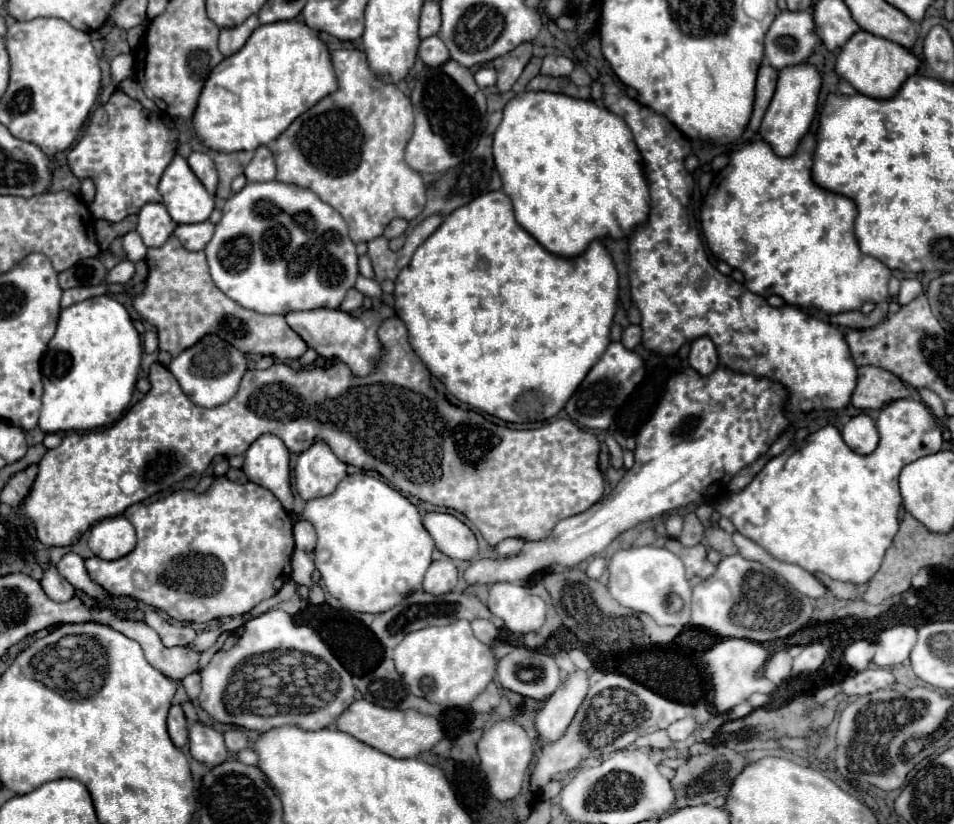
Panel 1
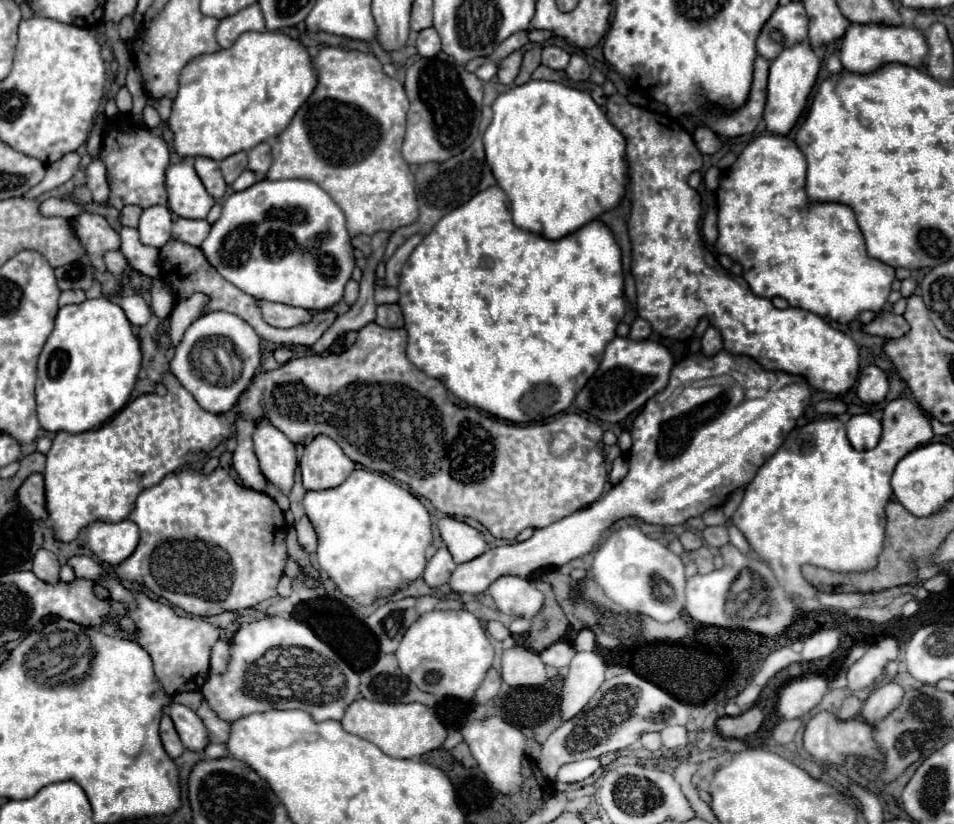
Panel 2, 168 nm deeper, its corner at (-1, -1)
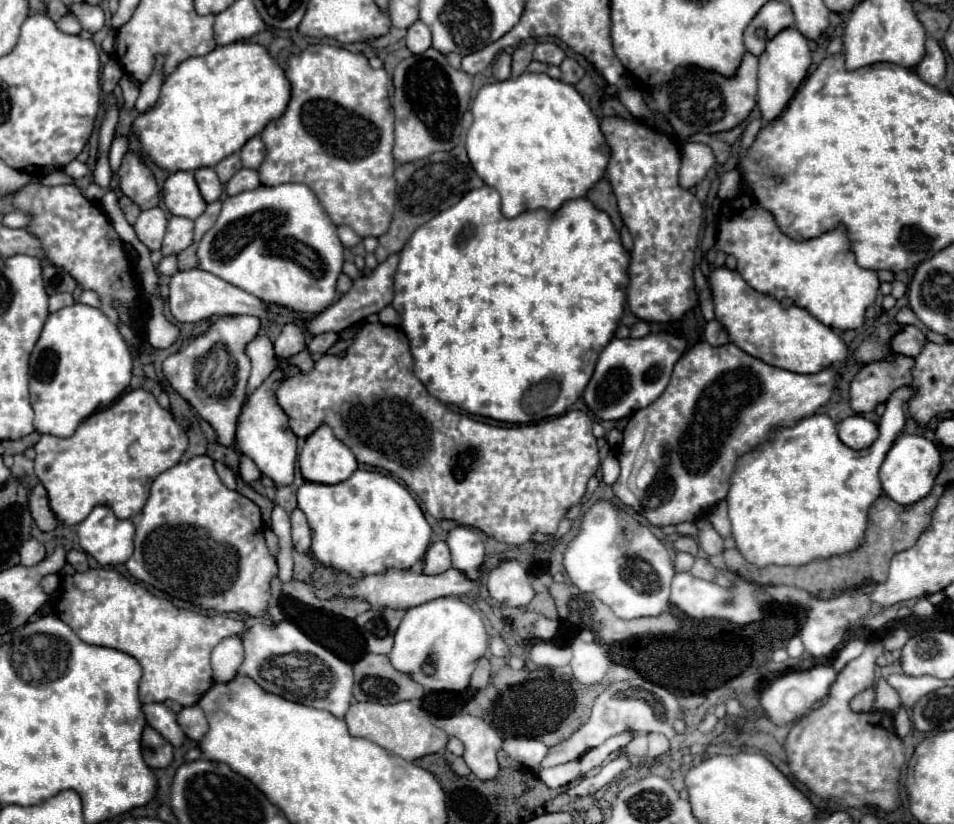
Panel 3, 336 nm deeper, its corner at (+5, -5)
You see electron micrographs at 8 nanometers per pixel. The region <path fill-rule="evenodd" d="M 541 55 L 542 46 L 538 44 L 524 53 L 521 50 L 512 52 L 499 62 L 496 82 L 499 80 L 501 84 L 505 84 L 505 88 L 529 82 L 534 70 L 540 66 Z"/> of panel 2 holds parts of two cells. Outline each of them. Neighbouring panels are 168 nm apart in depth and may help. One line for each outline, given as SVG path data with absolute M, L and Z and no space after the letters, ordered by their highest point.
M534 44L532 48L529 48L523 53L523 60L519 75L515 78L514 85L525 84L532 80L532 74L538 66L540 66L542 55L542 46Z
M512 52L506 58L503 58L498 65L498 72L495 77L496 82L499 80L501 84L505 84L503 87L508 88L514 85L515 78L519 75L521 64L523 60L523 52Z

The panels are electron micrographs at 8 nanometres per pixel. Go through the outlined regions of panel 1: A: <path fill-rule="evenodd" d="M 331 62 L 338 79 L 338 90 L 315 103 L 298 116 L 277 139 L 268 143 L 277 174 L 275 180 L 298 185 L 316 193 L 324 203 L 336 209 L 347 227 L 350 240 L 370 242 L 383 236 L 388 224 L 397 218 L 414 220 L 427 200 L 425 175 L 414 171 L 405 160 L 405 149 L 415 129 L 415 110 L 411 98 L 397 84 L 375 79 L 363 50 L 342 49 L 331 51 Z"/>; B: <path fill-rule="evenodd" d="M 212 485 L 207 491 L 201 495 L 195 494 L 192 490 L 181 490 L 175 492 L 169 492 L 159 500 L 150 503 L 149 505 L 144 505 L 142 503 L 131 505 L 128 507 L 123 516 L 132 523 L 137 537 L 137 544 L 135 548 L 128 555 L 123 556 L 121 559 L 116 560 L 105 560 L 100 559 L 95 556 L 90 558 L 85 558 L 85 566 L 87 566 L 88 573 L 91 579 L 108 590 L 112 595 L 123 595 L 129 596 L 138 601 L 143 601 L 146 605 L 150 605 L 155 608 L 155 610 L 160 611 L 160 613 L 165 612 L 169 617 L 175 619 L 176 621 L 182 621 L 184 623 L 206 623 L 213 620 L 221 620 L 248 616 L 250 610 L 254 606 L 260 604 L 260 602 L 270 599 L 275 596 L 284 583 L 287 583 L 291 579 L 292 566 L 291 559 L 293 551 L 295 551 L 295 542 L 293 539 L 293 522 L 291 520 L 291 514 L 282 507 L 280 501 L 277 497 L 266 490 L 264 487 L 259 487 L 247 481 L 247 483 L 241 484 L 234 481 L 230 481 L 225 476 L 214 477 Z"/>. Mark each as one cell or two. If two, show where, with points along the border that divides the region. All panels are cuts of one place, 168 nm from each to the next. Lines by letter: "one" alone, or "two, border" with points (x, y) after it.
A: one
B: one

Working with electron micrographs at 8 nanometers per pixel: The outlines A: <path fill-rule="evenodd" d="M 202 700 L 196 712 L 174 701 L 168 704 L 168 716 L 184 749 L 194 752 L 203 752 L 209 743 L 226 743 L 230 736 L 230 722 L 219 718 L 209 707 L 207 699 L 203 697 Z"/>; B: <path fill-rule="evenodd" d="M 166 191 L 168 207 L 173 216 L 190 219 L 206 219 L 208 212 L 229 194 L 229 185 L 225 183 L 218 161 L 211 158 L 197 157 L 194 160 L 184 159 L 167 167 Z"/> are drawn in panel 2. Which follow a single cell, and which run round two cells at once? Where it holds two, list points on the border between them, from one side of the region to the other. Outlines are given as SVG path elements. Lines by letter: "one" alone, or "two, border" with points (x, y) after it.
A: two, border (196, 712), (206, 728), (209, 742)
B: two, border (193, 160), (193, 167), (203, 187), (216, 200)

